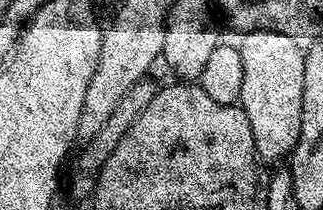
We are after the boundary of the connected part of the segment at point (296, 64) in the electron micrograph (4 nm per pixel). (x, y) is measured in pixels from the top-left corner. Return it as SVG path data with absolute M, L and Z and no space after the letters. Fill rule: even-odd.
M245 32L239 37L243 81L239 107L250 118L256 155L261 161L292 155L302 115L302 76L305 49L300 41L277 32Z

